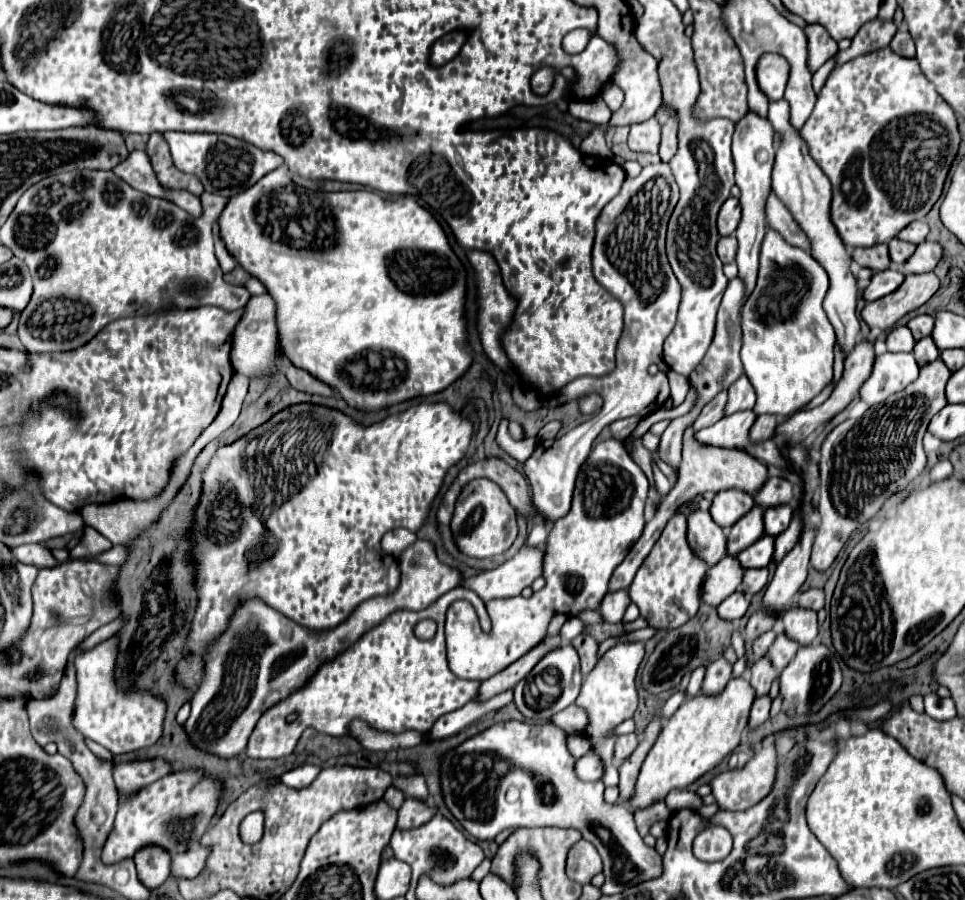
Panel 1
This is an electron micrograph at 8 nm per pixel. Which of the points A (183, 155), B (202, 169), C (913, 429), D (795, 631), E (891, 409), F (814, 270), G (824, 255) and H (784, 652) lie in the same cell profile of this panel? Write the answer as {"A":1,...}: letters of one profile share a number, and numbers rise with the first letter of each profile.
{"A":1,"B":1,"C":2,"D":3,"E":2,"F":4,"G":5,"H":6}

